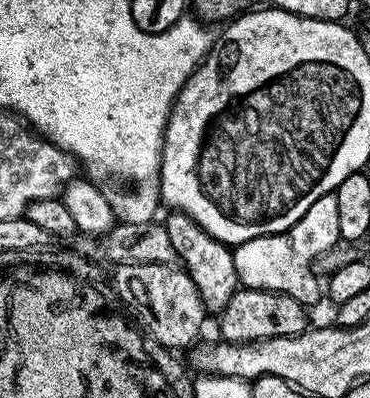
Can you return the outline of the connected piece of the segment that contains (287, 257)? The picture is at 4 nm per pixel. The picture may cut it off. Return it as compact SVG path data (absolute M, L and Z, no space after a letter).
M331 193L314 202L312 209L308 209L308 213L304 213L296 225L281 235L265 235L237 244L233 253L238 282L243 288L291 295L303 305L318 303L324 299L324 287L313 268L314 260L319 259L328 249L339 246L339 233L340 217L336 209L336 197Z

